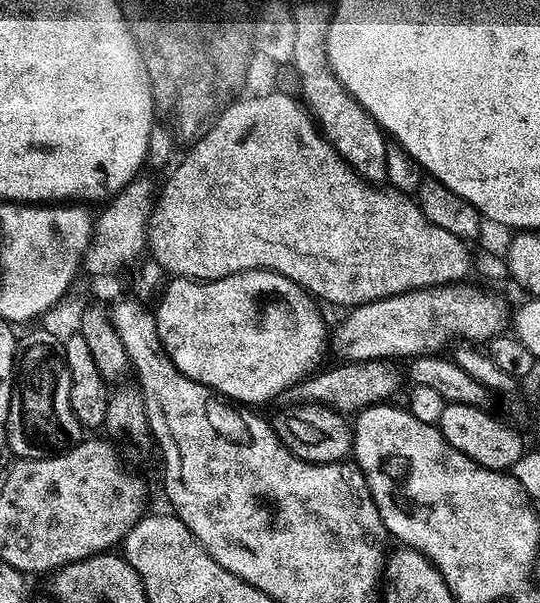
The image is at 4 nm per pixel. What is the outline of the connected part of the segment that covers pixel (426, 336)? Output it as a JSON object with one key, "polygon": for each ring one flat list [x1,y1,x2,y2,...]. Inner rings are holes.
{"polygon":[[455,283,453,285,435,285,432,289,413,289,411,293,401,293,395,297,385,297,372,303,355,305,350,313,338,326,333,326,328,337,328,345,339,362,351,361,381,361,394,359,394,356,413,359,423,355,434,355,439,352,441,345,449,343,456,335,458,339,467,339,472,343,486,343,490,338,499,336,502,329,508,325,508,309,498,297,490,293,481,293,478,289,469,289,469,284]]}

